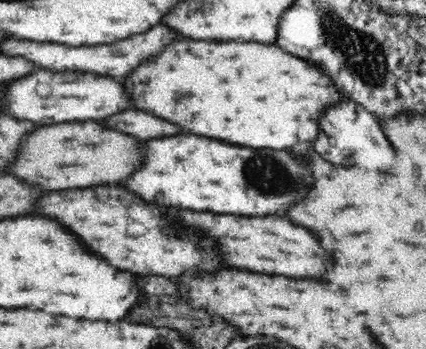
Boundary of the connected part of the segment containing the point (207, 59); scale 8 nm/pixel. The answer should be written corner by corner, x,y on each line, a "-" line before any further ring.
173,41
157,57
141,63
125,77
125,93
135,109
179,125
185,133
221,139
243,147
293,147
299,141
317,137
319,115
323,109
343,97
331,87
331,79
307,61
285,53
277,45
261,43
207,43
207,41

